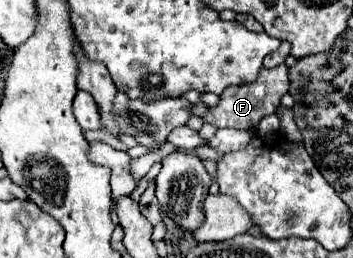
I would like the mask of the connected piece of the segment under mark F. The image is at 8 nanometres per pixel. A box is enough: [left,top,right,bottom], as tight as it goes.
[202,64,288,130]

